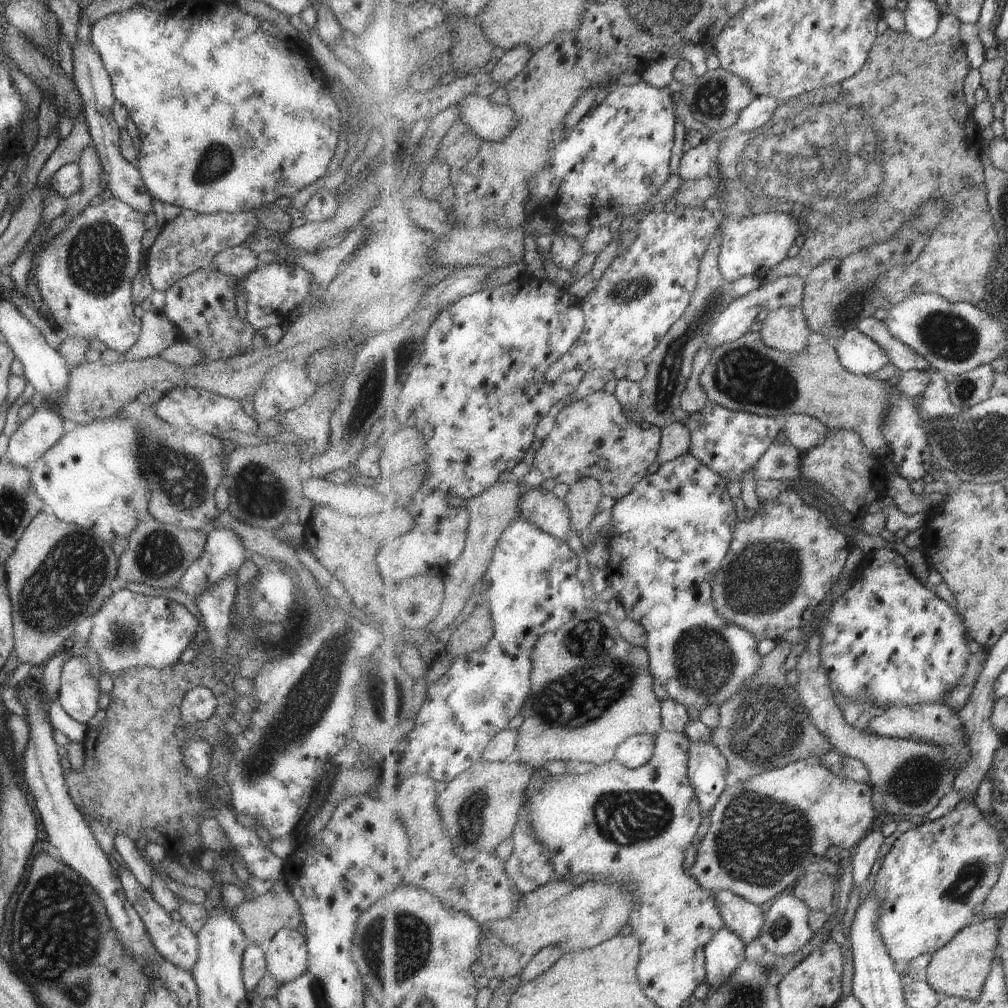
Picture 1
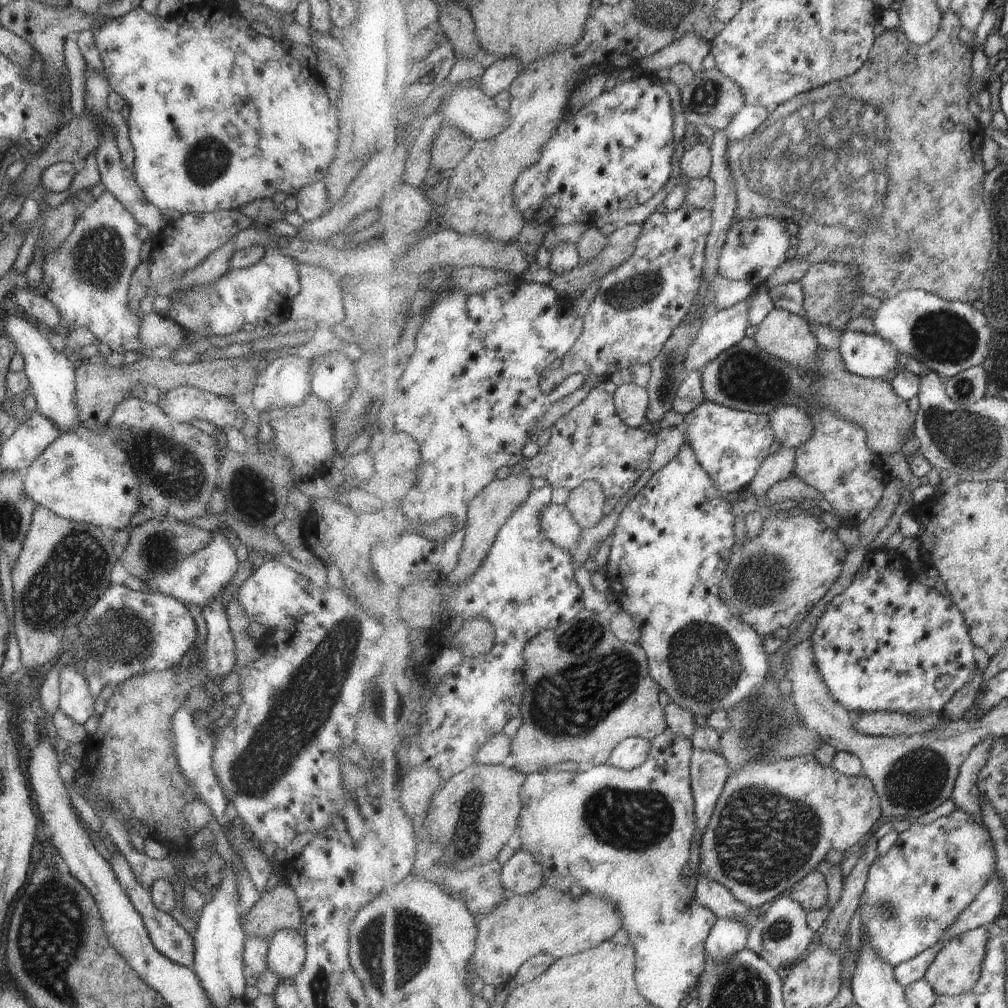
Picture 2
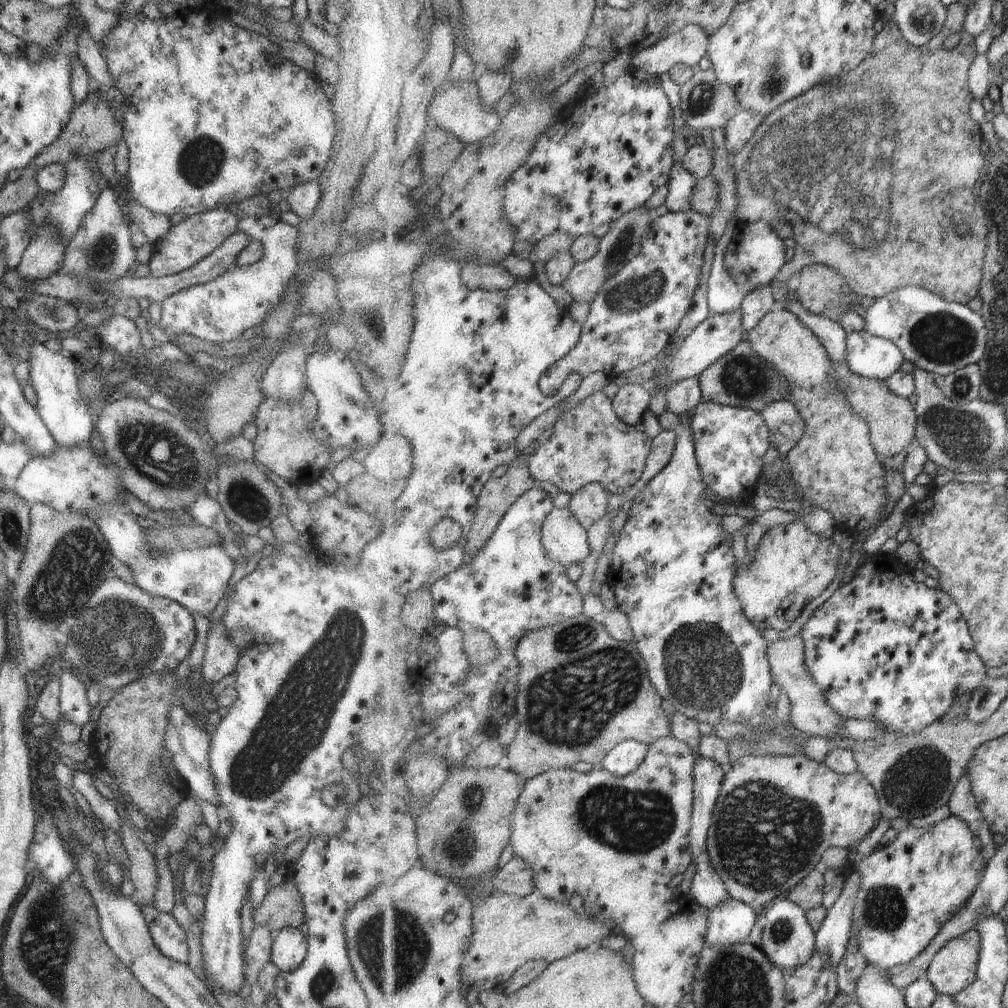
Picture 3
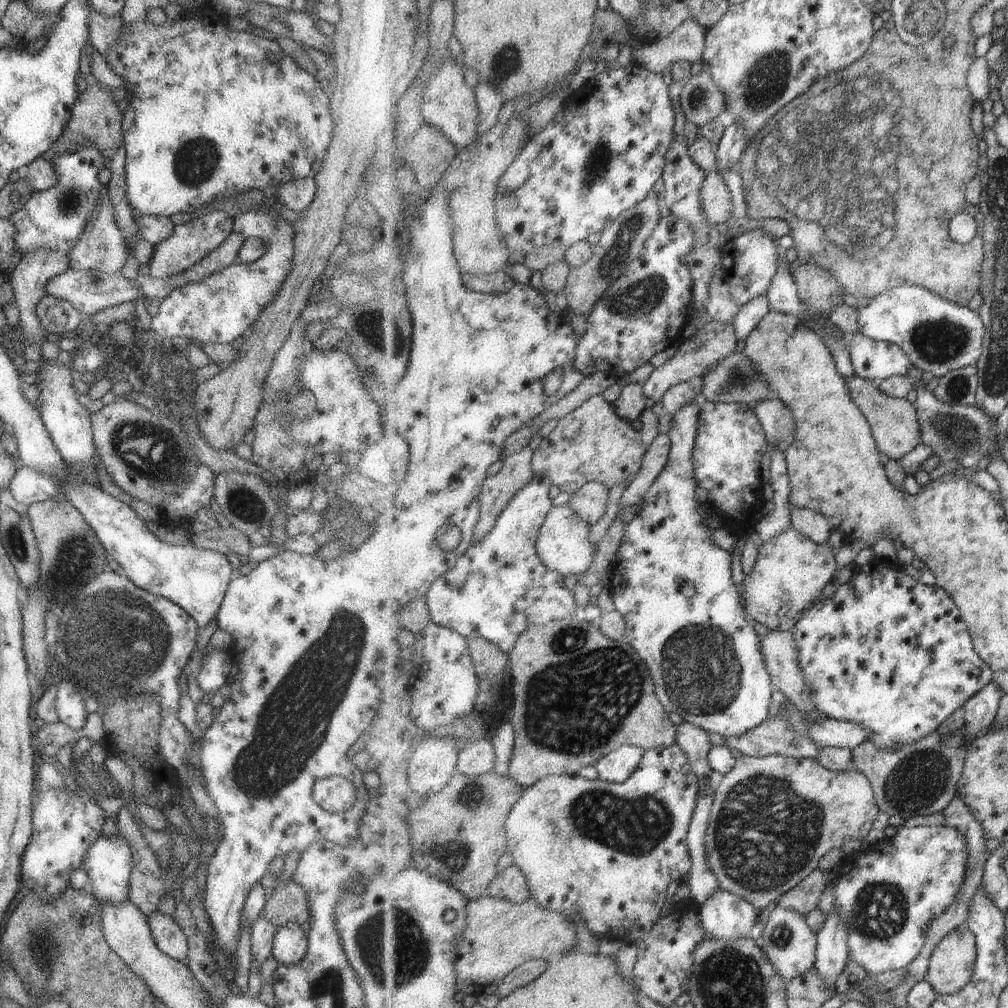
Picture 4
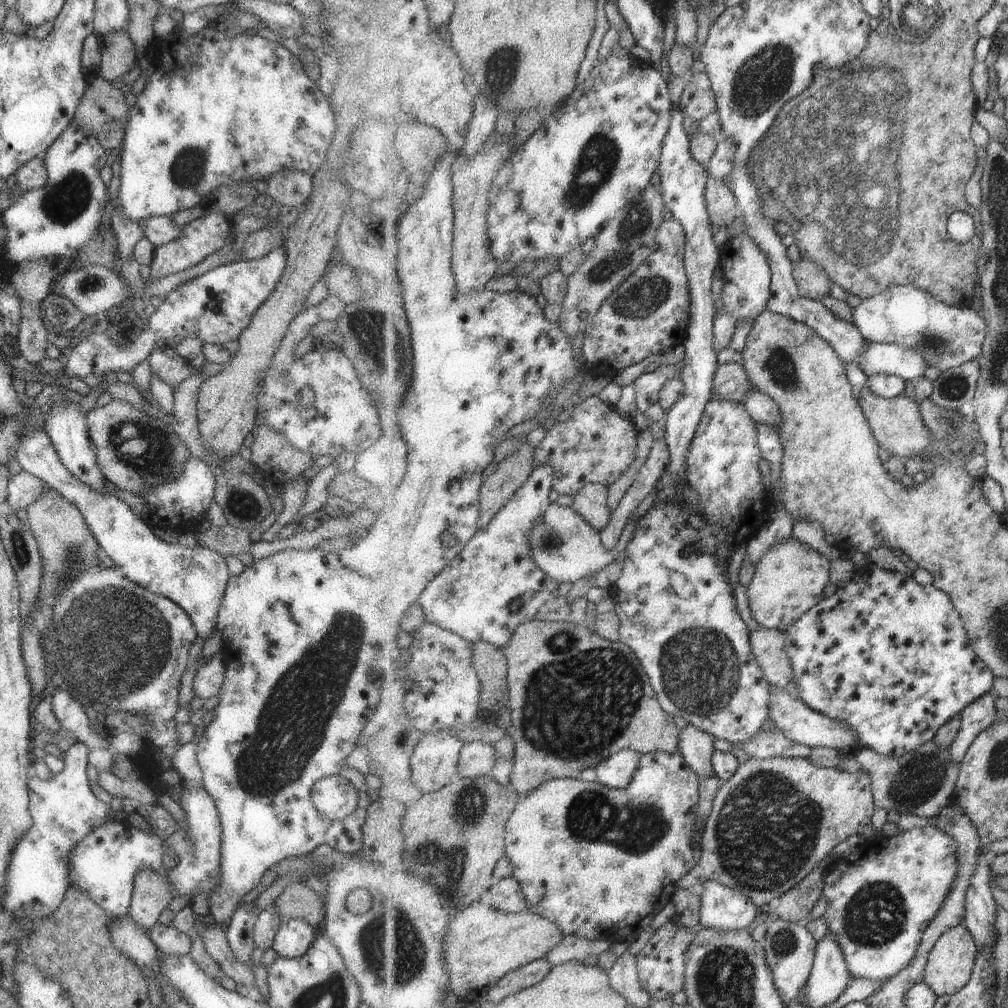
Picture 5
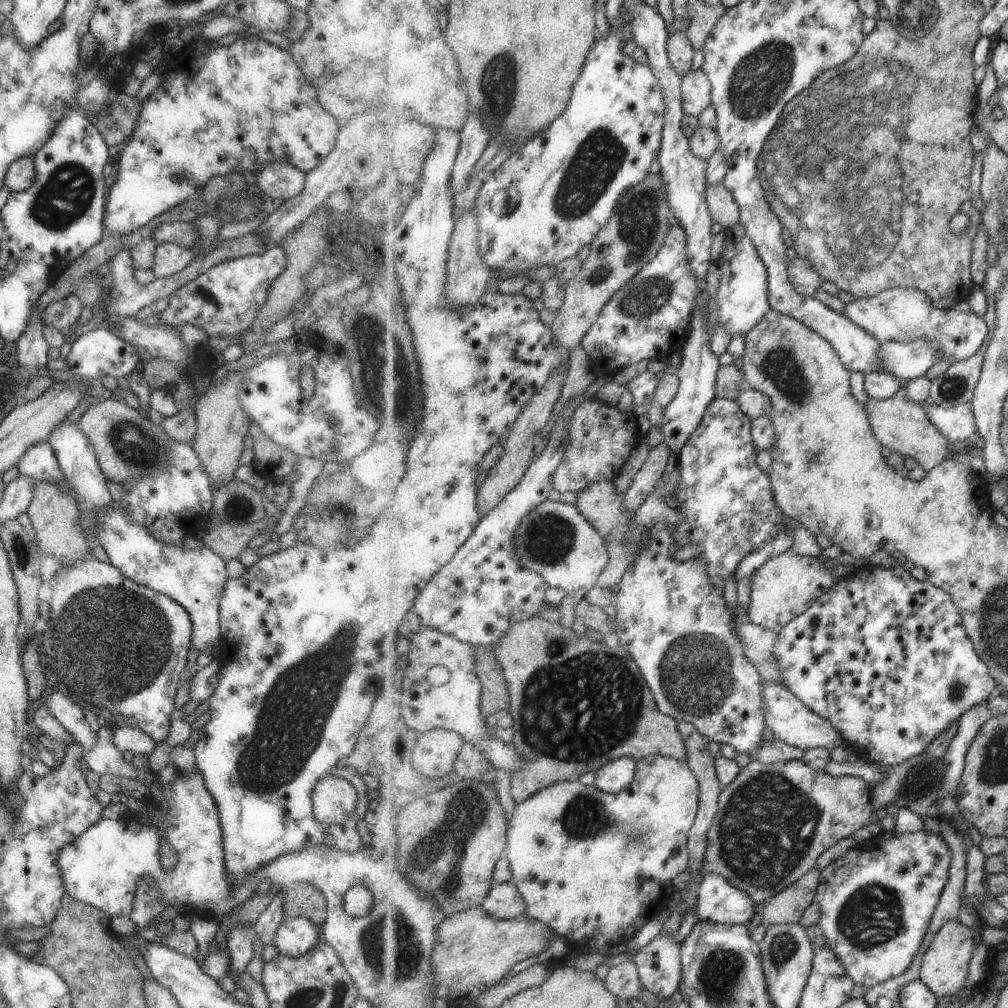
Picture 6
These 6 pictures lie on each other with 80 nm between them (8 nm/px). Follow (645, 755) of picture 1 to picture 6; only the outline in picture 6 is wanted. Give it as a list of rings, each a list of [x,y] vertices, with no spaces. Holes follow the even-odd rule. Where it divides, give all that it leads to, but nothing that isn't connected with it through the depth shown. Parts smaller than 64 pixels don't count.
[[[633,757],[612,760],[595,771],[594,785],[603,792],[619,794],[634,781],[637,767],[638,762]]]

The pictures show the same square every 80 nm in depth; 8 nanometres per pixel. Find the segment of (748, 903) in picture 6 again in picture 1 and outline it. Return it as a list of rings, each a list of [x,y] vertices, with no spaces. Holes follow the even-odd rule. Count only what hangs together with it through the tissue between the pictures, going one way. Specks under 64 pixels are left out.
[[[723,927],[706,946],[706,982],[720,989],[744,961],[744,940],[729,927]]]

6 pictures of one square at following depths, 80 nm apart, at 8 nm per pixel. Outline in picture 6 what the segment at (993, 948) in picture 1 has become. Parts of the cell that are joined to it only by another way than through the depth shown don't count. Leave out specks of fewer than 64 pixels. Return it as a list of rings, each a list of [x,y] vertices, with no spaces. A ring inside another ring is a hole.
[[[960,920],[944,924],[935,935],[929,950],[925,953],[922,962],[921,980],[940,998],[960,993],[967,984],[969,964],[973,958],[976,946],[972,928]]]

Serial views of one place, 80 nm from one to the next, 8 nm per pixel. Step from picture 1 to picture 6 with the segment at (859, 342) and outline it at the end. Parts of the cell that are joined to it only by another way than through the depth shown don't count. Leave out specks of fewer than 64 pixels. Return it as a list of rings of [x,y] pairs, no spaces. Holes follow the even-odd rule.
[[[925,340],[887,341],[882,344],[880,352],[883,370],[908,381],[925,376],[931,370],[931,366],[940,359],[936,345]]]

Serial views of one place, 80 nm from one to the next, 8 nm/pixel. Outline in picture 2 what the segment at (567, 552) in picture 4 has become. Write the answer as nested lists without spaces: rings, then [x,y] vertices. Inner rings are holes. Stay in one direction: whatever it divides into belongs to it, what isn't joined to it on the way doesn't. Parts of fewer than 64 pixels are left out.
[[[552,502],[542,512],[542,527],[546,535],[559,548],[575,552],[579,540],[581,540],[581,526],[575,520],[573,513],[564,504]]]

